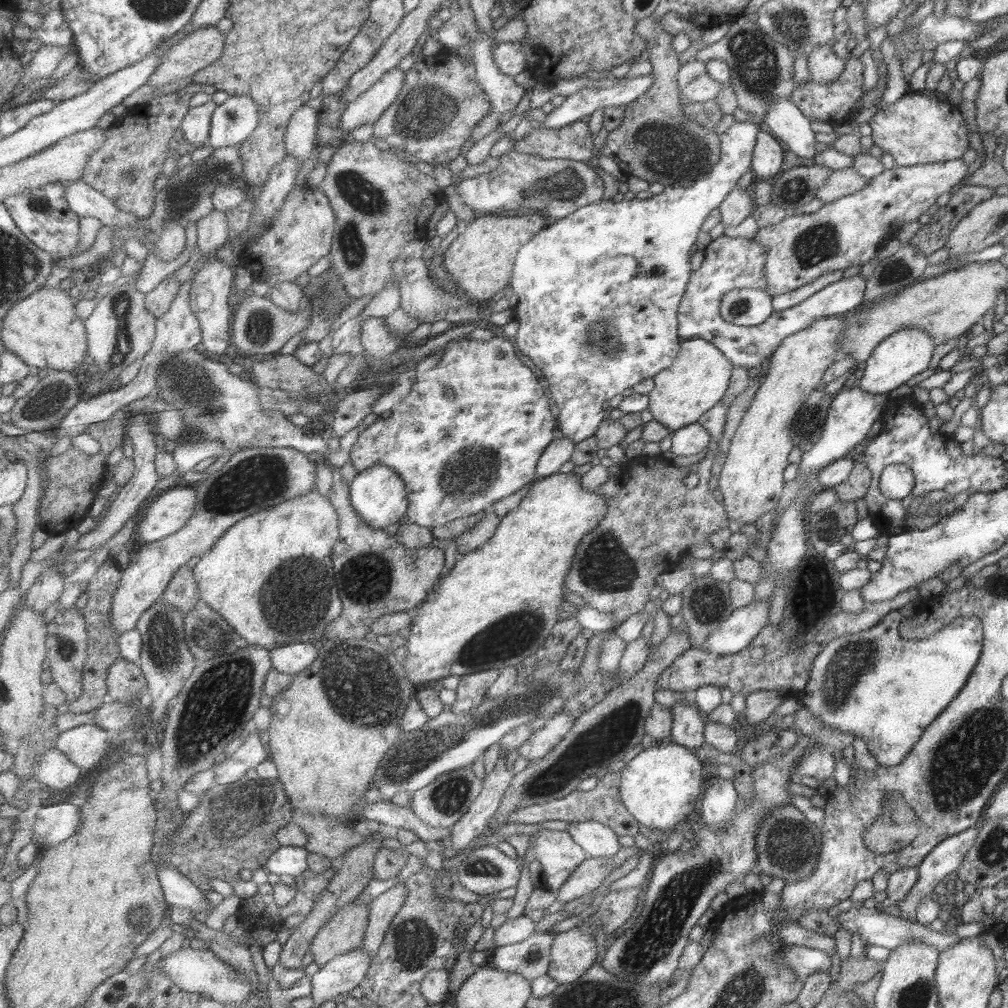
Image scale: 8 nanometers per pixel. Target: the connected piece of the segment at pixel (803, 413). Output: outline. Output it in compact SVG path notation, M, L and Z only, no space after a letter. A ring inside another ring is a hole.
M819 386L807 395L795 413L789 435L793 446L801 452L807 452L821 435L831 398L833 394L826 394Z

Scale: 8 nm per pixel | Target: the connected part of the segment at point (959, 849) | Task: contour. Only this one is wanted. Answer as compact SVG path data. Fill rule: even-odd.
M979 824L966 828L960 833L947 837L935 844L915 866L917 869L917 882L911 886L902 902L897 905L901 915L899 918L915 921L916 907L919 899L925 896L938 895L941 884L946 880L947 874L953 872L963 860L965 853L972 846L978 832Z

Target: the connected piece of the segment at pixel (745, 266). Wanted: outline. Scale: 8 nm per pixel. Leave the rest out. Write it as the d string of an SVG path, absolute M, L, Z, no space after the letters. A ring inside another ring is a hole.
M722 235L709 242L704 249L699 268L691 272L686 291L676 310L680 338L682 340L703 338L718 348L732 365L753 370L764 367L770 354L781 344L783 338L811 324L813 320L831 314L850 314L860 308L866 285L859 273L852 278L840 279L823 286L818 292L791 308L773 311L757 326L745 327L725 322L718 314L718 303L727 292L733 288L755 288L766 292L763 279L765 257L764 248L753 239Z

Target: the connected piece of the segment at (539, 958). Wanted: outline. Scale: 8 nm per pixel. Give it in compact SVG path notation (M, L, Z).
M535 932L521 942L496 947L492 963L502 971L521 973L531 982L550 971L555 934Z

